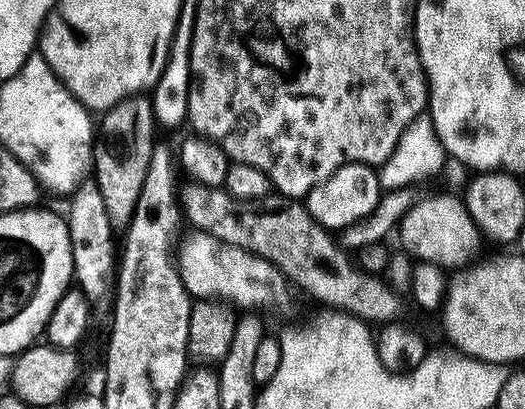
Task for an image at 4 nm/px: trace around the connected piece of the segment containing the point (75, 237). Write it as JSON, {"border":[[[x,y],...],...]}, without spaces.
{"border":[[[94,184],[80,185],[70,197],[69,216],[66,215],[67,230],[70,232],[71,255],[74,264],[74,281],[87,301],[98,304],[111,292],[117,264],[117,248],[113,246],[113,227],[105,212],[104,197]]]}

